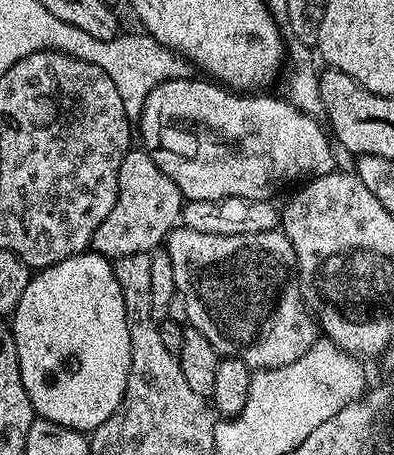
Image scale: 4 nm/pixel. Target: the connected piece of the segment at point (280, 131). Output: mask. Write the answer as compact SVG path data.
M189 76L158 84L146 96L138 123L138 138L144 141L141 142L143 149L174 180L187 201L245 198L267 202L275 199L276 190L283 186L295 187L337 169L333 139L317 119L302 113L283 97L271 98L268 92L233 92L215 81L200 78Z

